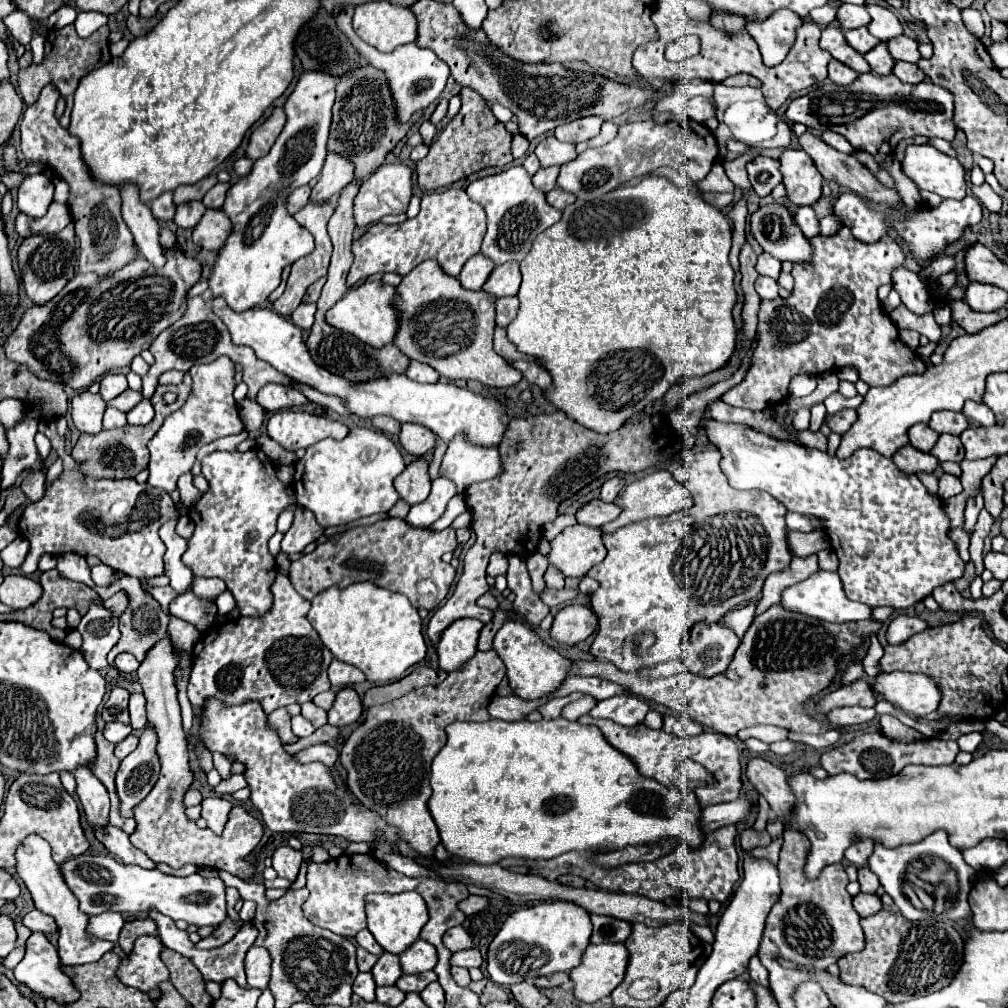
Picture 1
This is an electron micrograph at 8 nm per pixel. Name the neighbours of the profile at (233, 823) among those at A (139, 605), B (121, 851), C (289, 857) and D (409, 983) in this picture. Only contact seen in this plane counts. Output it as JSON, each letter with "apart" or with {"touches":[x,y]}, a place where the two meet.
{"A":{"touches":[153,645]},"B":{"touches":[141,851]},"C":"apart","D":"apart"}

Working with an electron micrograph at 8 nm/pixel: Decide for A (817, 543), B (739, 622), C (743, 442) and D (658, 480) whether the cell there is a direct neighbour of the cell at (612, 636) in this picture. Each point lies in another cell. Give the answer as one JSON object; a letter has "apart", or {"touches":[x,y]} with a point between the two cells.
{"A":{"touches":[788,543]},"B":{"touches":[737,608]},"C":{"touches":[747,489]},"D":{"touches":[660,515]}}

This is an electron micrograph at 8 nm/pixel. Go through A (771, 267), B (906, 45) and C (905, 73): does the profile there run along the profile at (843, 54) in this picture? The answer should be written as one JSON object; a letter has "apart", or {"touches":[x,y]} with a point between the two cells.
{"A":"apart","B":"apart","C":"apart"}

